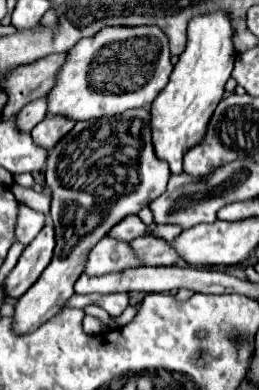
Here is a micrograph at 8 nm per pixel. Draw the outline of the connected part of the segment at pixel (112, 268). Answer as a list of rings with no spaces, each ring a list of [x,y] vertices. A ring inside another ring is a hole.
[[[104,236],[88,254],[88,262],[84,266],[84,274],[100,276],[108,272],[120,272],[132,266],[140,266],[136,254],[126,242],[118,242],[114,238]]]

